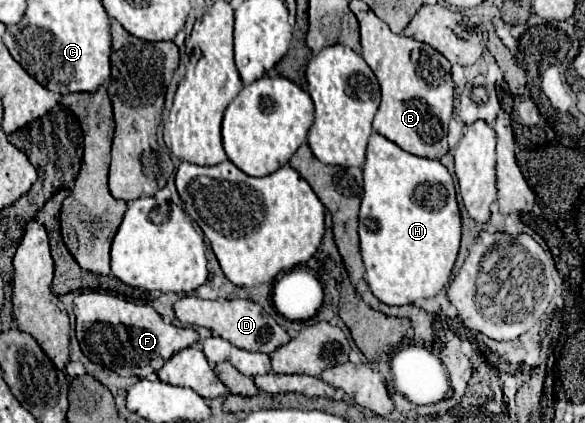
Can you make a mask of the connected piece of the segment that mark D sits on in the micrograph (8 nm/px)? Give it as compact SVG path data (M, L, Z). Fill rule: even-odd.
M184 296L174 304L174 312L176 312L176 318L184 326L210 328L212 332L216 332L224 340L232 342L234 346L238 346L242 350L250 350L250 352L270 354L276 348L288 344L288 340L290 340L288 332L284 328L280 328L278 322L262 310L262 306L258 306L250 300L240 300L240 298L236 298L236 300L204 300L198 296Z

